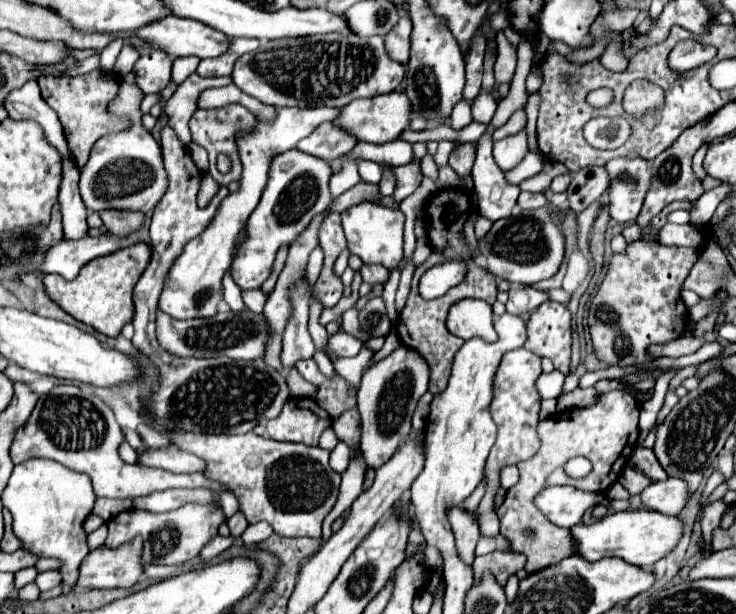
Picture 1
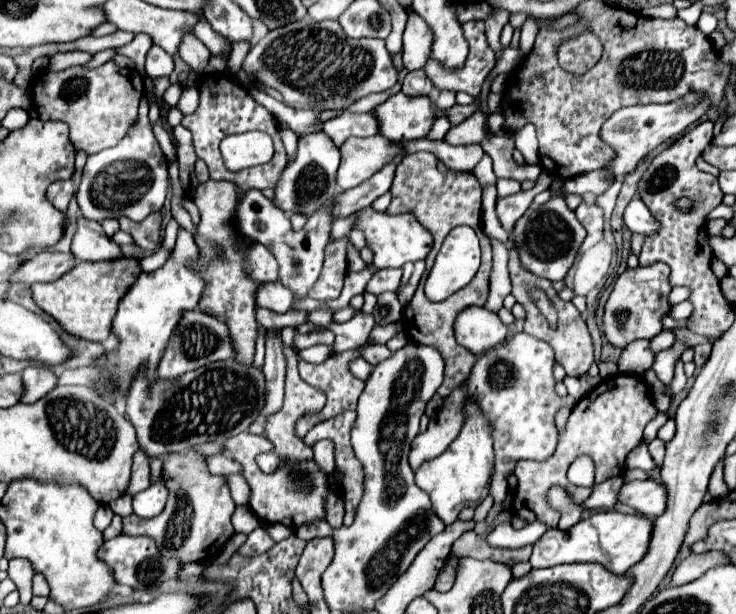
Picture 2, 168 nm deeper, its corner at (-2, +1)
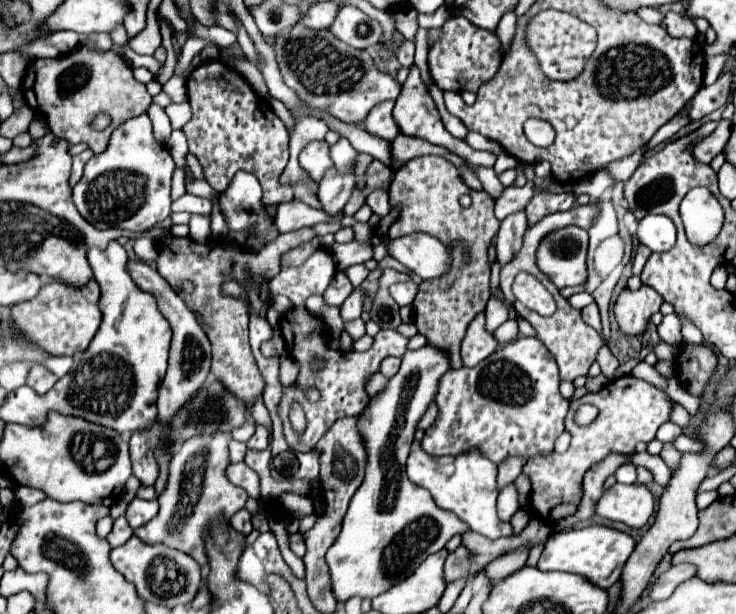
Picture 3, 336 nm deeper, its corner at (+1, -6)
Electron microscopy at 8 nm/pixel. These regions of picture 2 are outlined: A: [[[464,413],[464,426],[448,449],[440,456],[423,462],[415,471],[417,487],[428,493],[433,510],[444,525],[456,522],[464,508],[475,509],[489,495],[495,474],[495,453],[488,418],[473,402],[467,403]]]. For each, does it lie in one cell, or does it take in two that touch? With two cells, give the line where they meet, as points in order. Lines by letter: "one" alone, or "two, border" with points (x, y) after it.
A: one

